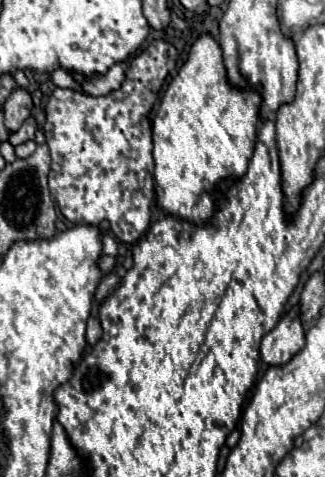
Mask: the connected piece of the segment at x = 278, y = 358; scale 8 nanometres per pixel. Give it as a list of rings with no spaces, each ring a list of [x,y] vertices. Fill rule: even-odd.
[[[298,307],[280,319],[280,323],[262,339],[260,359],[266,365],[284,365],[304,347],[304,331],[298,317]]]

